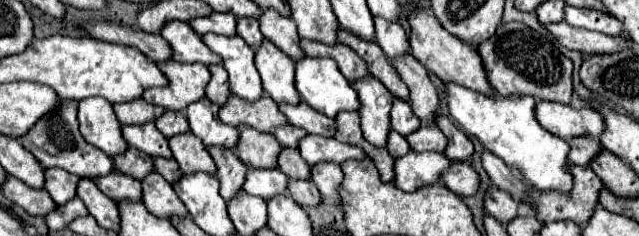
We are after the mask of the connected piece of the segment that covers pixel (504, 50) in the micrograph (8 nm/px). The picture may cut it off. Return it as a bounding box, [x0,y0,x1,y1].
[477,21,573,103]

